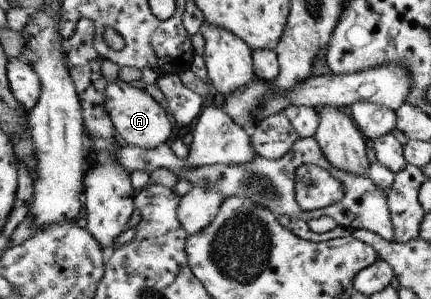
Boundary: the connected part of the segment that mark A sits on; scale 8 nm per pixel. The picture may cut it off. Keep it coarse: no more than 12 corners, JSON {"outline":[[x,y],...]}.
{"outline":[[118,79],[104,107],[123,145],[154,149],[172,139],[164,109]]}

